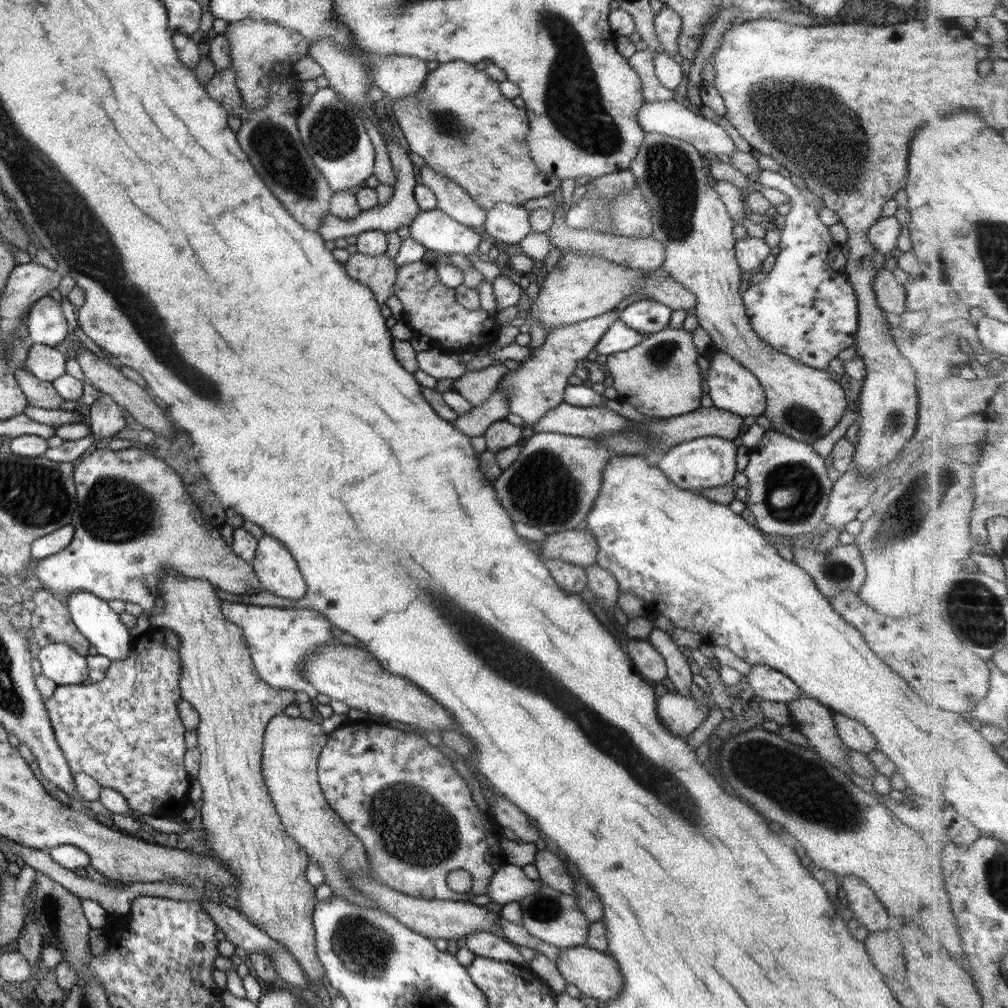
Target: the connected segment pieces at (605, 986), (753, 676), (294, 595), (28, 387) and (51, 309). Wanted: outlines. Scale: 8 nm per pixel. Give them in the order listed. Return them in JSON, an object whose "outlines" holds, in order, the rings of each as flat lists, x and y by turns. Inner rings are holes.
{"outlines":[[[586,945,561,949,556,968,567,984,578,987,578,991,587,997,601,1001,601,1005,616,1001,624,988,624,978,616,959,608,952,600,952]],[[765,664,751,667,746,677,753,692,764,700,788,704,804,696,791,678]],[[264,534,259,539,251,564,260,579,260,590,290,600,298,600,307,593,308,586,296,560,275,536]],[[15,369,15,379,26,393,29,406,54,410,64,404,65,398,60,396,51,382,37,379,27,369]],[[46,295,29,310,26,318,27,344,56,347,70,332,61,304]]]}

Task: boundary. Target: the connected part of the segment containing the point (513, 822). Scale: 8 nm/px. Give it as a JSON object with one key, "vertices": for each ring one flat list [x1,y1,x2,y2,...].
{"vertices":[[496,796,496,804,494,807,490,807,493,816,495,816,496,824,500,828,509,828,514,831,517,840,519,842,538,842,540,840,540,830,538,826,530,821,530,818,526,816,515,804,510,801]]}

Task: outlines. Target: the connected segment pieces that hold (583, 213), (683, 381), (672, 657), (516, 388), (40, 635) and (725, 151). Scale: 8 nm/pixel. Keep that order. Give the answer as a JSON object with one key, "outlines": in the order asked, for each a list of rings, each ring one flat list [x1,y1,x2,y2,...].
{"outlines":[[[629,169,596,177,594,181,586,185,588,186,586,194,565,214,568,226,575,229,592,229,603,233,609,232,610,234,629,236,630,238,647,238,648,236,653,236,653,228,655,226,652,222,652,211,645,201,640,185,636,184,635,176]],[[664,328,662,331,649,334,640,344,630,350,613,352,607,356,608,370,614,378,613,387,619,395,616,400,627,402,638,408,644,416,667,419,698,410,702,393,702,370,698,365,698,350,694,345,692,333,686,329]],[[658,627,652,630,648,641,664,658,667,666,667,677,674,684,675,692,693,700,690,684,692,684,694,673,691,671,690,660,686,658,681,648,668,633,662,632]],[[612,310,588,320,560,325,545,336,545,342,540,347,534,348,529,344,530,357,524,359,516,370,501,377,497,386,497,390,507,396,509,413,518,414,523,422,533,425,545,412,564,401,568,378,574,374,576,364,586,359,595,349,602,335,619,318,619,314]],[[45,589,36,590,30,604,36,604,32,612,32,639,41,647,47,644,64,643,82,656,88,656,90,648,86,639,72,622,65,601]],[[674,99,651,103,645,102,638,109,637,121,644,134,651,132,652,134,662,134,662,136,668,136,672,139,683,140,688,145,692,144,705,158,710,155,716,155,717,157,721,155,732,156,732,152,737,150,734,142,722,129,722,126,711,119,697,115,688,109,688,105,683,105]]]}

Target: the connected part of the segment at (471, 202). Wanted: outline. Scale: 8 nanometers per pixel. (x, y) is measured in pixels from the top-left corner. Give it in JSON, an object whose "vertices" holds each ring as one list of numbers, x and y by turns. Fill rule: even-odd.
{"vertices":[[428,165,420,167,422,184,437,196,437,209,444,211,456,222,481,231,487,219,484,210,461,186,438,174]]}

